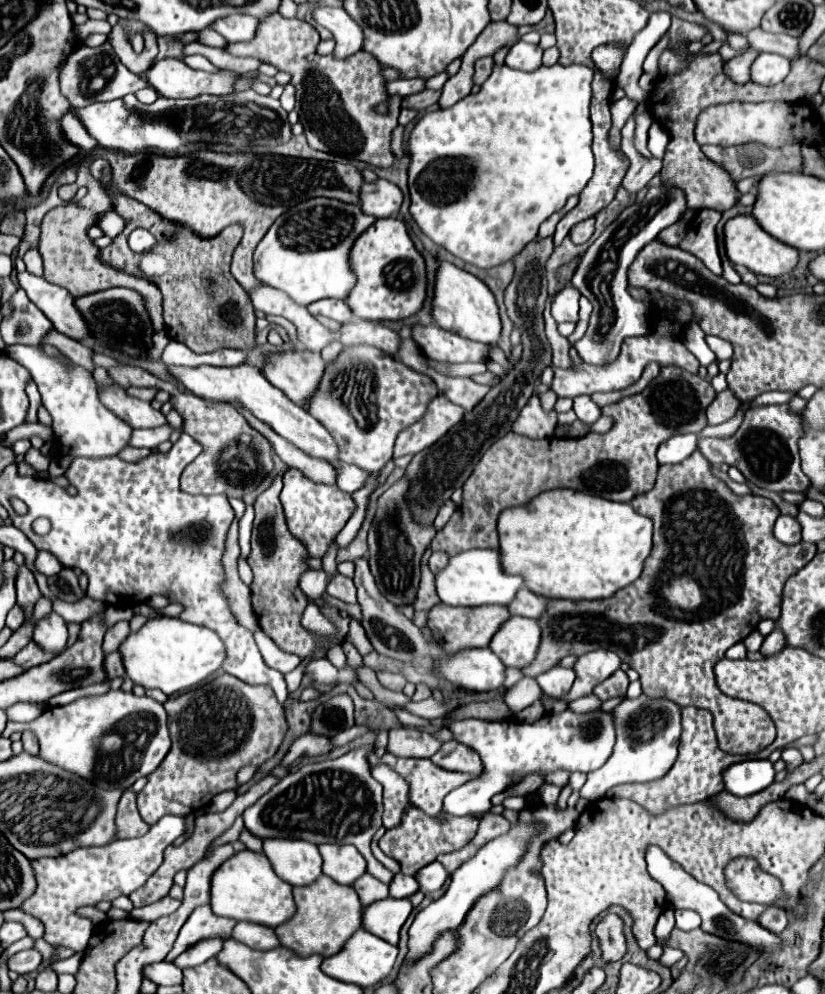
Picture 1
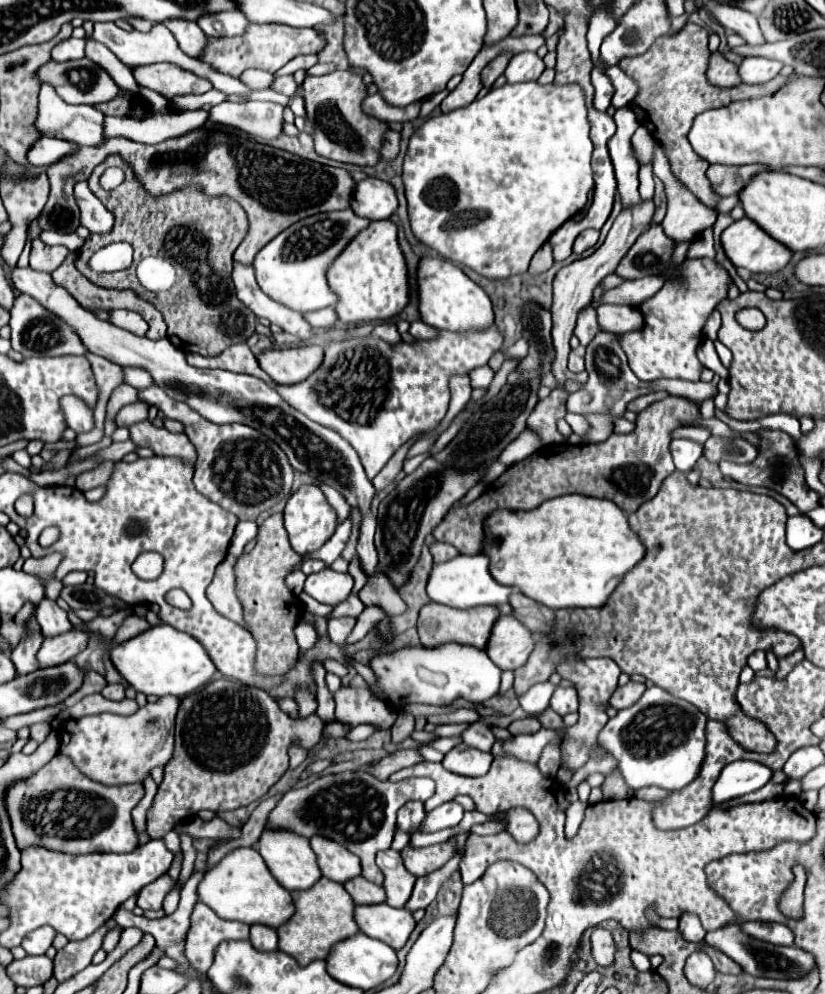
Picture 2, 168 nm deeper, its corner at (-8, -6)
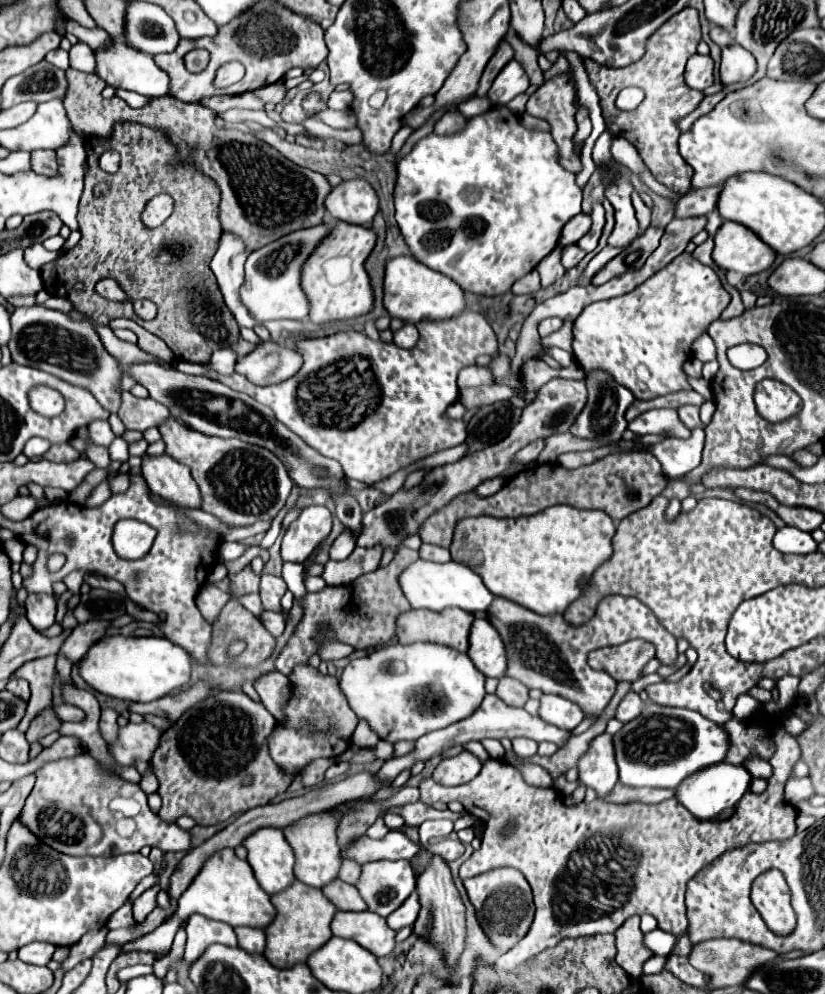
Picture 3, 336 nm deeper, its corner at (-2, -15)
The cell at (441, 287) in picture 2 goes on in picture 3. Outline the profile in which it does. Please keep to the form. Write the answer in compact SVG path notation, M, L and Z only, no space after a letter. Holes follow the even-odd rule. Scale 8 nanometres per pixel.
M395 256L387 260L383 290L385 290L383 304L391 318L401 318L411 324L417 324L423 318L447 320L449 316L457 316L457 312L465 308L463 290L451 278L427 268L413 256Z

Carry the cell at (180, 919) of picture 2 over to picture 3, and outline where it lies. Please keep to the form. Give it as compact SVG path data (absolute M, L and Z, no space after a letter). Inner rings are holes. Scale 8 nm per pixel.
M127 900L117 912L111 914L109 922L107 922L107 928L109 930L115 930L115 928L127 928L127 926L133 926L135 920L131 916L131 900Z

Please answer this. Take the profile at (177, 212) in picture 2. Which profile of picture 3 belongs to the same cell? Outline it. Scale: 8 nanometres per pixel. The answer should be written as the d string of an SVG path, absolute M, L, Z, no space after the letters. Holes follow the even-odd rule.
M131 122L115 124L109 138L89 136L85 140L89 168L77 212L81 240L75 248L45 264L41 268L41 278L51 296L67 298L73 304L73 310L89 318L93 316L97 326L107 326L109 320L125 316L159 336L177 360L207 362L213 350L229 348L239 340L239 326L229 308L225 308L217 280L209 268L209 260L213 258L217 240L223 232L217 220L221 192L219 186L195 168L189 158L179 158L175 148L177 146L161 130ZM107 148L121 154L121 166L115 174L103 172L97 164L99 154ZM99 182L107 182L109 190L95 196L93 188ZM161 192L173 198L175 208L161 226L149 230L141 222L141 212L145 204ZM103 278L117 280L129 300L111 302L101 298L95 292L95 284ZM75 282L83 282L85 290L75 292ZM139 298L157 304L157 316L151 322L143 322L135 316L133 302Z

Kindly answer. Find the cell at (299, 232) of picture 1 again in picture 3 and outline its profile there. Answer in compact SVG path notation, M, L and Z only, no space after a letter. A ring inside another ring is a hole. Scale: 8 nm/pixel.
M319 224L313 228L303 228L293 234L287 234L259 250L253 250L245 262L245 282L241 286L241 302L249 310L249 314L257 322L289 318L289 320L305 320L309 314L307 298L299 286L301 264L309 258L309 252L317 246L317 242L329 232L327 224Z

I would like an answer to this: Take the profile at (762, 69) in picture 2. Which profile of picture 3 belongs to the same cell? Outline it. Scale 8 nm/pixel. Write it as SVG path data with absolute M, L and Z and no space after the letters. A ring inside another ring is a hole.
M731 44L727 48L721 48L721 82L733 84L747 80L755 72L755 58L741 48L739 44Z

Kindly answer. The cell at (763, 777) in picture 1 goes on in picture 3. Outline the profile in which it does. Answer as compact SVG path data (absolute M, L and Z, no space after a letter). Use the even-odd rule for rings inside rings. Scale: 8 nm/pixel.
M729 762L713 764L709 768L703 768L689 778L685 778L677 788L675 788L675 798L699 820L711 820L719 816L725 808L735 808L741 796L749 790L751 774L743 766L735 766Z

